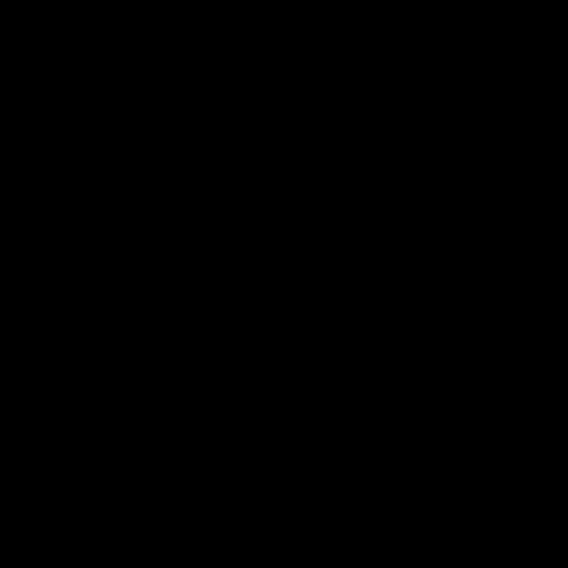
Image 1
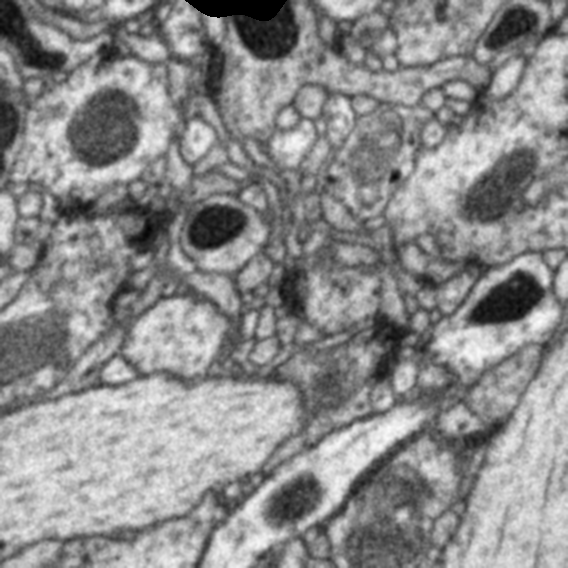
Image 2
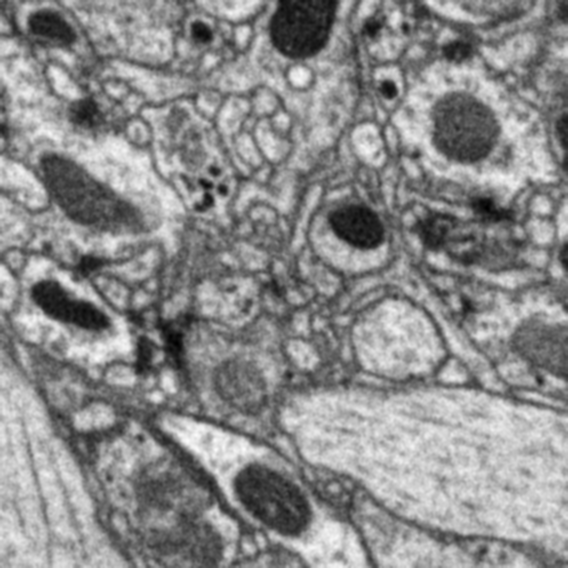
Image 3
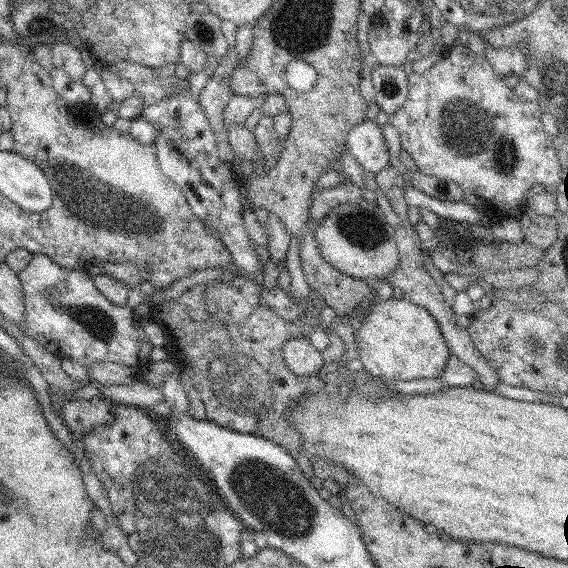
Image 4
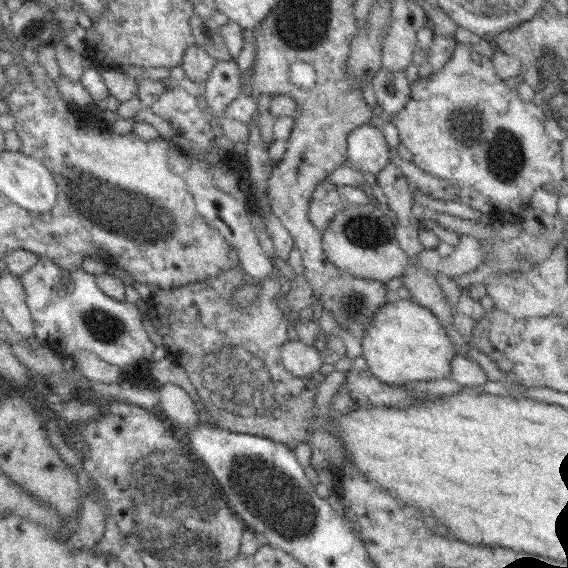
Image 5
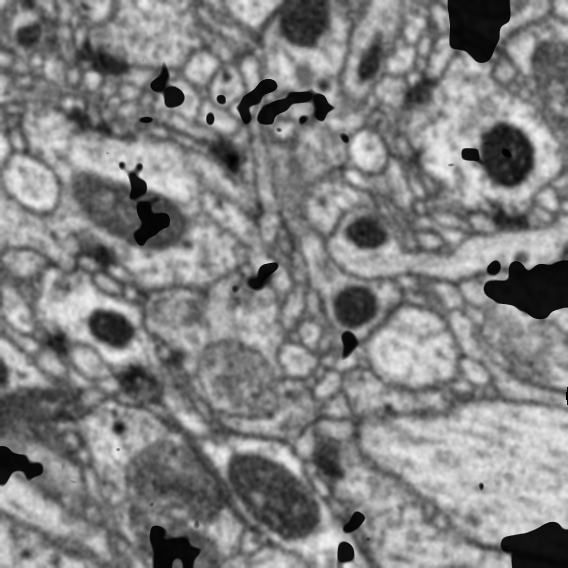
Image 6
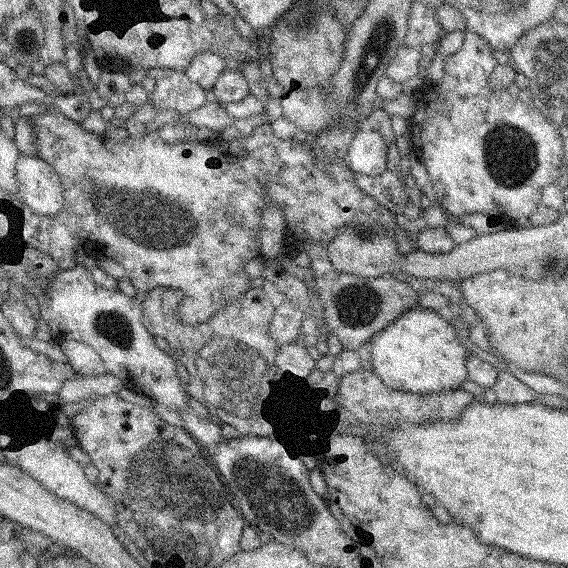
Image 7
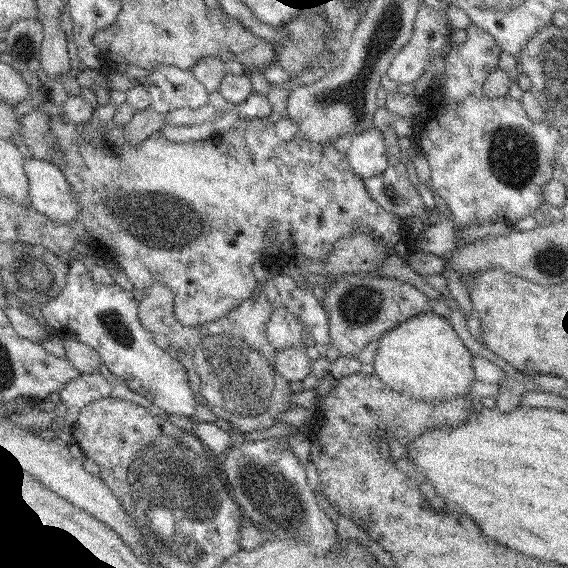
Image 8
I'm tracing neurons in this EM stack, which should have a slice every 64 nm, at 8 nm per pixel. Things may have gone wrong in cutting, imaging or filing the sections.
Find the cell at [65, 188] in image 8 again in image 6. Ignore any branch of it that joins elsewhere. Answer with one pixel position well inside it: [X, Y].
[32, 183]

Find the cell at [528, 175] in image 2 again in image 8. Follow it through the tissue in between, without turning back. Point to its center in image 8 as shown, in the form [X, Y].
[195, 216]

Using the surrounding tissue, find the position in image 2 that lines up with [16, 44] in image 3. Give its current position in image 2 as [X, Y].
[551, 44]

